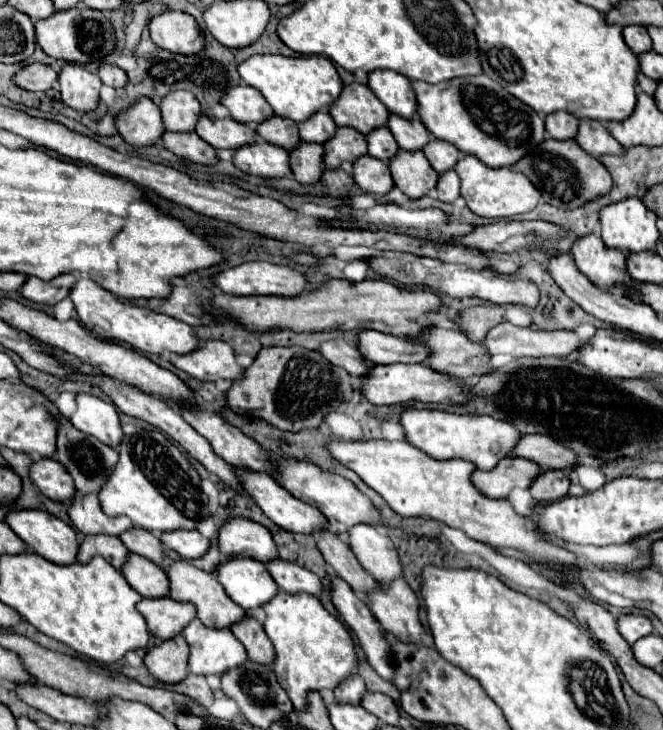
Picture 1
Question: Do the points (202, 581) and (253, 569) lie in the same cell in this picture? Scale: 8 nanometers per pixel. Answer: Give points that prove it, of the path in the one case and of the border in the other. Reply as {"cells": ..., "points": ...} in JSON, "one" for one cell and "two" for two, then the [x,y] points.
{"cells":"two","points":[[214,573],[217,580],[223,585],[227,596],[235,604],[238,604],[247,611]]}

